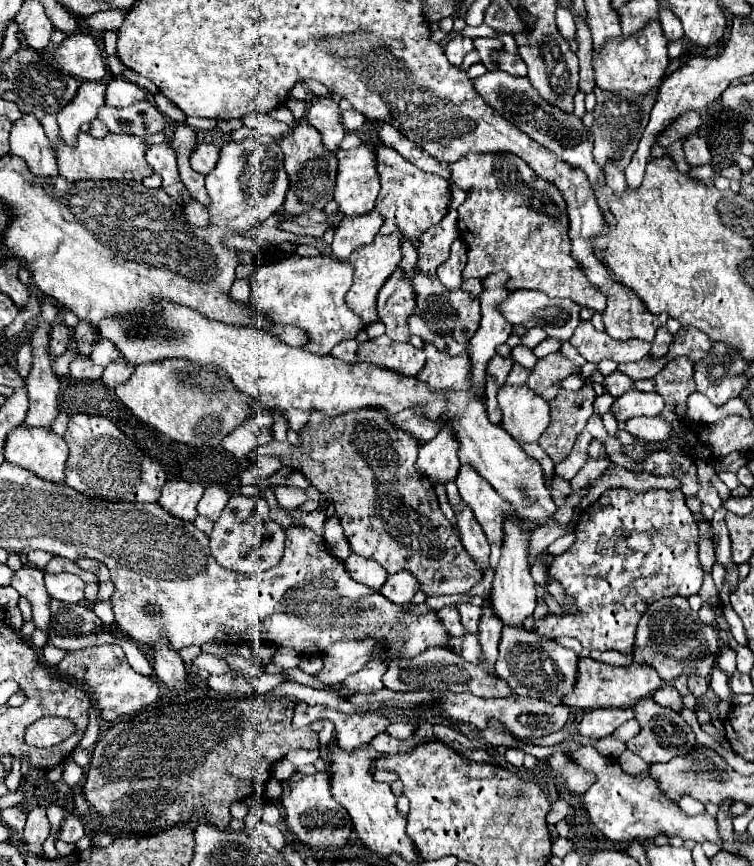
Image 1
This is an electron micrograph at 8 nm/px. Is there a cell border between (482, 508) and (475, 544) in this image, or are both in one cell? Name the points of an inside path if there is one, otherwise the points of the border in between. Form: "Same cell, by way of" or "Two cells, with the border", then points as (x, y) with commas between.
Two cells, with the border (463, 502), (470, 507), (475, 519), (477, 519), (478, 524), (482, 527), (482, 532), (485, 532), (486, 540), (491, 548), (491, 568)

